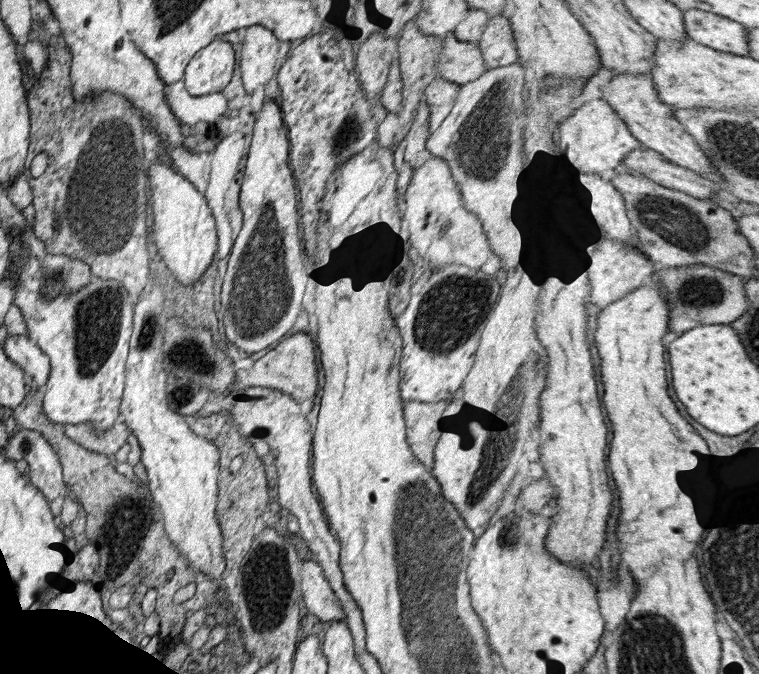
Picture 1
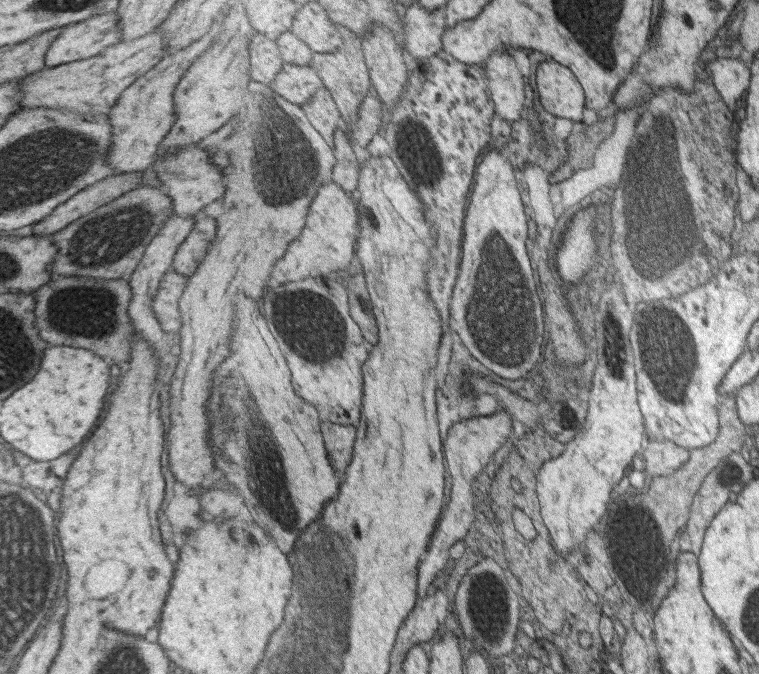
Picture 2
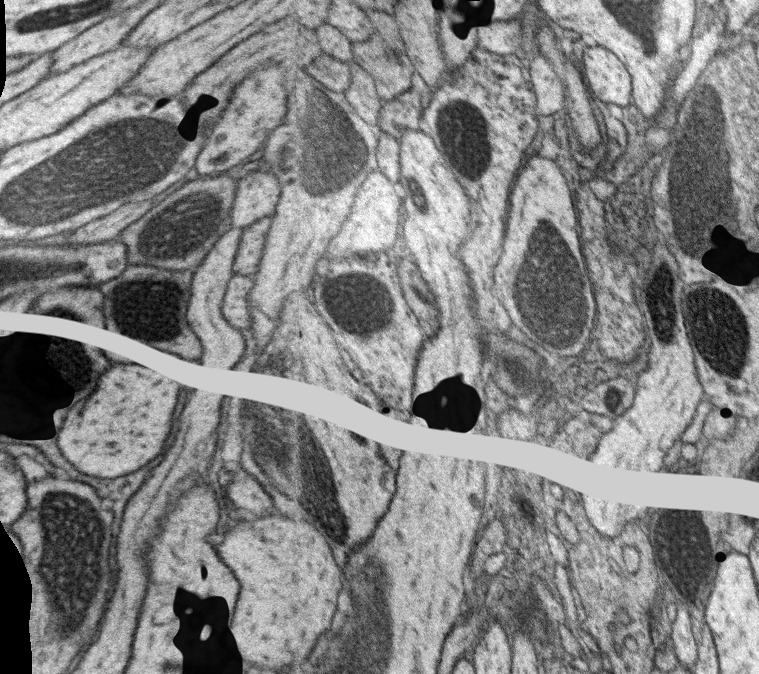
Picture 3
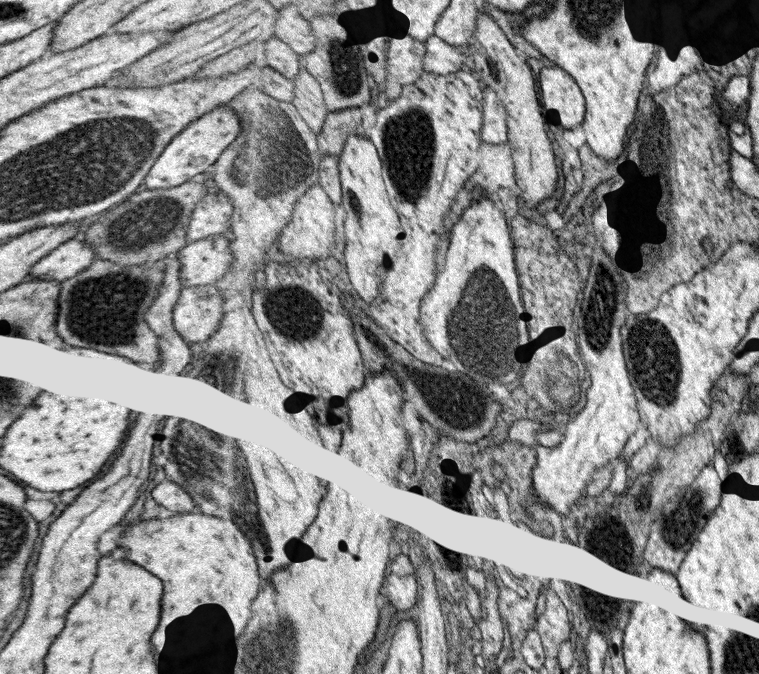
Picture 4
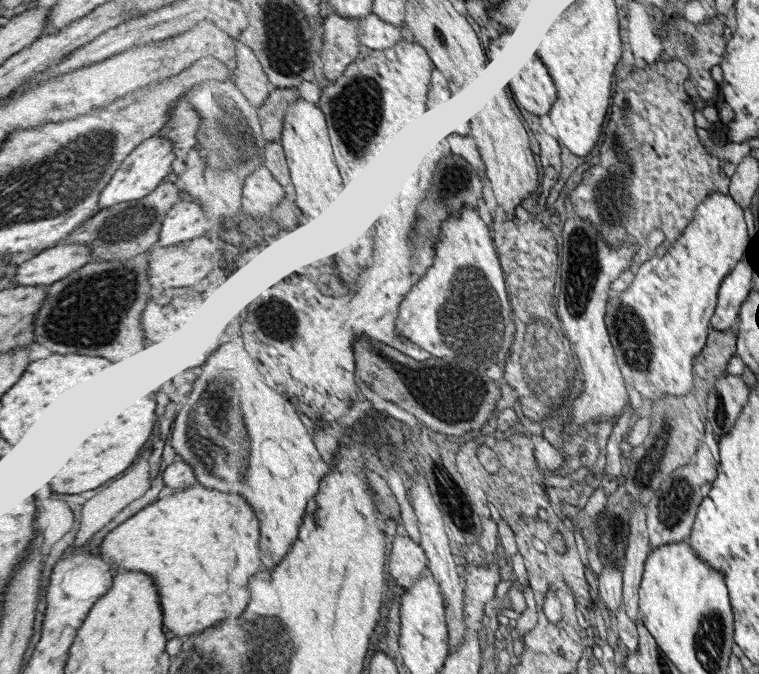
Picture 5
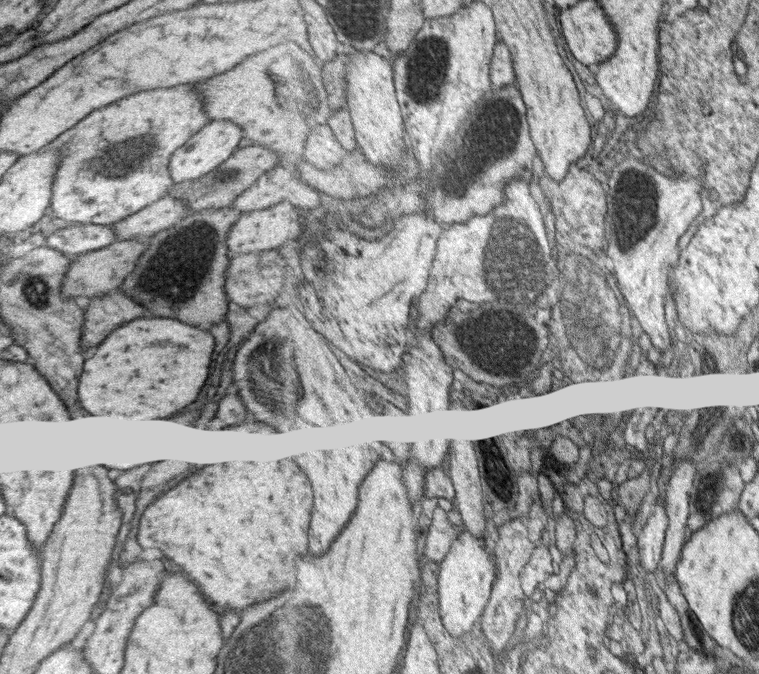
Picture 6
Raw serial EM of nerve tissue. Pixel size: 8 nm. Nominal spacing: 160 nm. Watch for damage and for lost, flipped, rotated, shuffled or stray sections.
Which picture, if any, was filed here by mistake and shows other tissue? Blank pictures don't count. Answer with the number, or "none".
none

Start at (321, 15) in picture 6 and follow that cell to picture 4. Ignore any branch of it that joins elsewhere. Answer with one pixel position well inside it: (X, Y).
(310, 102)

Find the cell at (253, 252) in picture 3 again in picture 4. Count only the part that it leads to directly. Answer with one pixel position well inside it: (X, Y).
(202, 263)

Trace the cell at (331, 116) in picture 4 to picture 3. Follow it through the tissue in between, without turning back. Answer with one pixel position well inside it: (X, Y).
(406, 112)

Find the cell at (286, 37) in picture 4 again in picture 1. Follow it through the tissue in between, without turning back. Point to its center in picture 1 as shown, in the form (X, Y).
(442, 7)

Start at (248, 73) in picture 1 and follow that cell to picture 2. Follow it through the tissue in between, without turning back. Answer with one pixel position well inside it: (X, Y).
(508, 86)

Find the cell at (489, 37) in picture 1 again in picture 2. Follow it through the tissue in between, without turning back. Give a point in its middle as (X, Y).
(267, 59)

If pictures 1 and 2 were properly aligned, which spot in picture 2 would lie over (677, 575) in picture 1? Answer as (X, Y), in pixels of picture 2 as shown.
(87, 593)

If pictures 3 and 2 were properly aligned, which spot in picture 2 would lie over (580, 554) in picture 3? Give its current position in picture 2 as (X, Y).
(525, 541)

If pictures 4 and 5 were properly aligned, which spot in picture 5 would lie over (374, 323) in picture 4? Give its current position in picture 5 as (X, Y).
(368, 328)

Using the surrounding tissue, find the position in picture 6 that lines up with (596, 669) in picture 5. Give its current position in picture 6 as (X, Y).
(640, 651)

